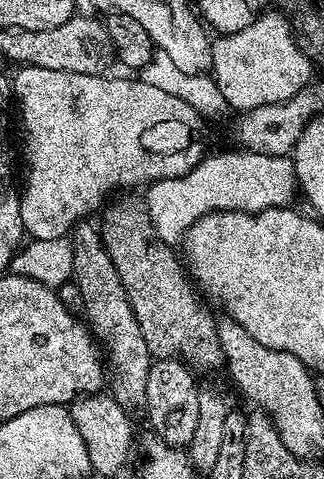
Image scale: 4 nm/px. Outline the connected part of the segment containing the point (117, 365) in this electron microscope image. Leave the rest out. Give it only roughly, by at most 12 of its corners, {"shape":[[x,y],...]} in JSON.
{"shape":[[100,228],[69,240],[85,322],[110,368],[109,394],[147,406],[153,356]]}

